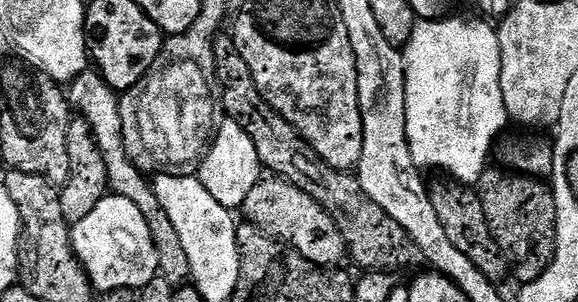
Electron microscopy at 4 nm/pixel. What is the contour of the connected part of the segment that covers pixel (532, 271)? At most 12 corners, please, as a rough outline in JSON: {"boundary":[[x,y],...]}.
{"boundary":[[485,169],[487,225],[523,286],[554,260],[547,183]]}

